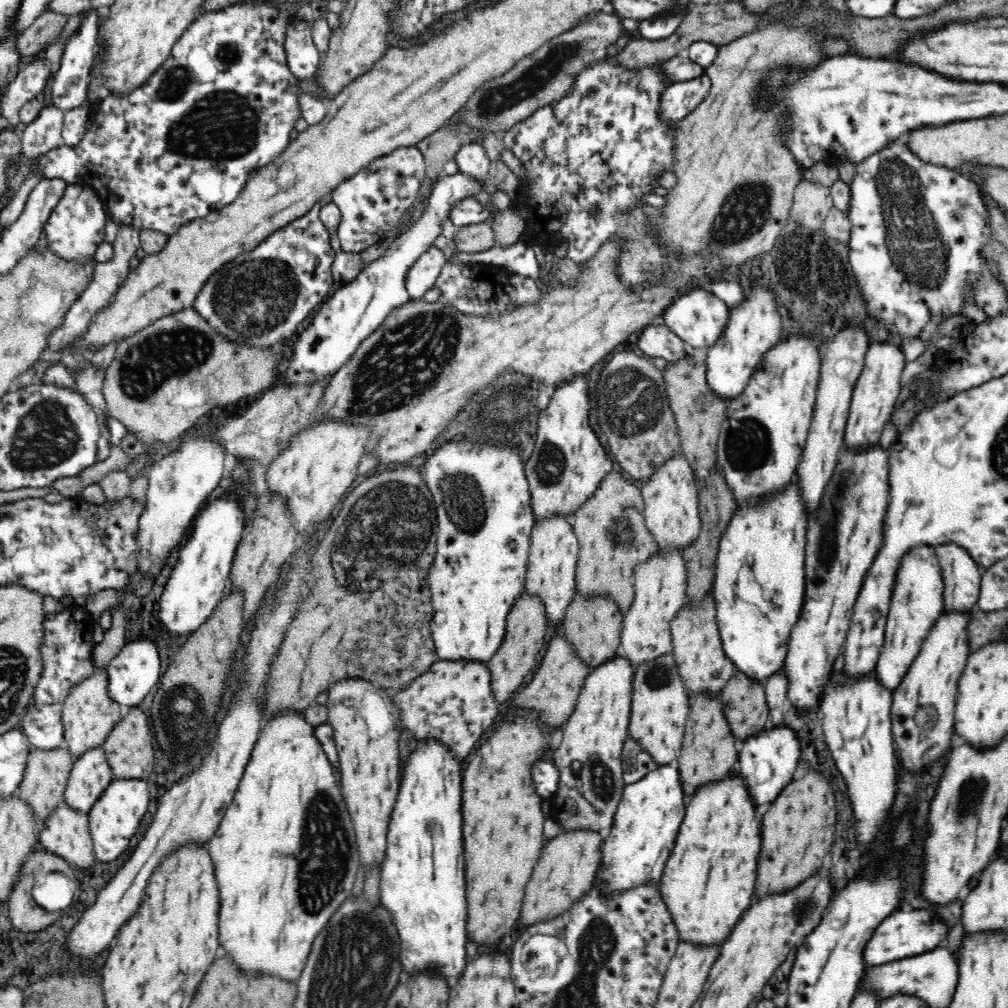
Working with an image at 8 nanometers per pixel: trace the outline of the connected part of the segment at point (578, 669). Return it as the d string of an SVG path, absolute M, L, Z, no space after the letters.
M557 629L548 637L542 662L539 662L538 670L534 672L534 678L530 678L530 682L514 696L514 706L516 708L533 708L539 712L545 728L549 728L549 730L559 728L574 712L574 706L578 702L582 686L584 686L584 681L590 671L591 667L578 658L577 652L571 642L565 638L563 631Z

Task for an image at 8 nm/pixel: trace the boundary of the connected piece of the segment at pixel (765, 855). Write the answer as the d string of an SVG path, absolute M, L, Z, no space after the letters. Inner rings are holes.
M811 766L800 779L790 780L762 810L762 852L758 858L755 899L796 889L824 862L834 842L837 802L827 778Z

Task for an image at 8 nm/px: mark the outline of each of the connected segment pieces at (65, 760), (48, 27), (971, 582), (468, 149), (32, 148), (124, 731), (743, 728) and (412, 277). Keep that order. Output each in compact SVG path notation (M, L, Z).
M56 746L56 748L32 748L26 756L26 770L22 776L22 782L17 786L16 795L33 808L38 829L42 828L48 814L65 800L64 792L68 782L70 770L72 770L75 757L67 747Z
M44 11L16 40L16 51L22 57L34 56L64 28L66 15Z
M953 540L940 542L935 551L944 579L945 610L974 609L980 592L982 568Z
M479 143L462 145L453 160L456 162L458 170L464 174L469 174L474 178L481 178L481 180L492 178L492 174L488 171L488 168L490 168L488 154Z
M43 104L40 108L36 118L33 121L26 124L22 131L22 154L21 162L25 166L30 165L30 162L36 158L36 156L42 156L43 153L48 152L54 148L65 146L64 138L61 137L63 131L63 120L65 117L65 111L53 104Z
M130 706L110 730L104 744L101 744L108 757L115 778L139 778L153 780L154 777L154 745L153 731L149 717L139 706Z
M736 668L721 691L723 711L735 738L745 740L763 730L770 709L765 685Z
M432 245L409 268L405 285L412 299L421 299L439 277L442 267L447 263L444 250Z

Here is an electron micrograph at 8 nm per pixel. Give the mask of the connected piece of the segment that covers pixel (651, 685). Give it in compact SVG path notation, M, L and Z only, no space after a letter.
M674 653L640 662L634 669L629 735L651 754L659 766L676 762L683 743L691 700Z

